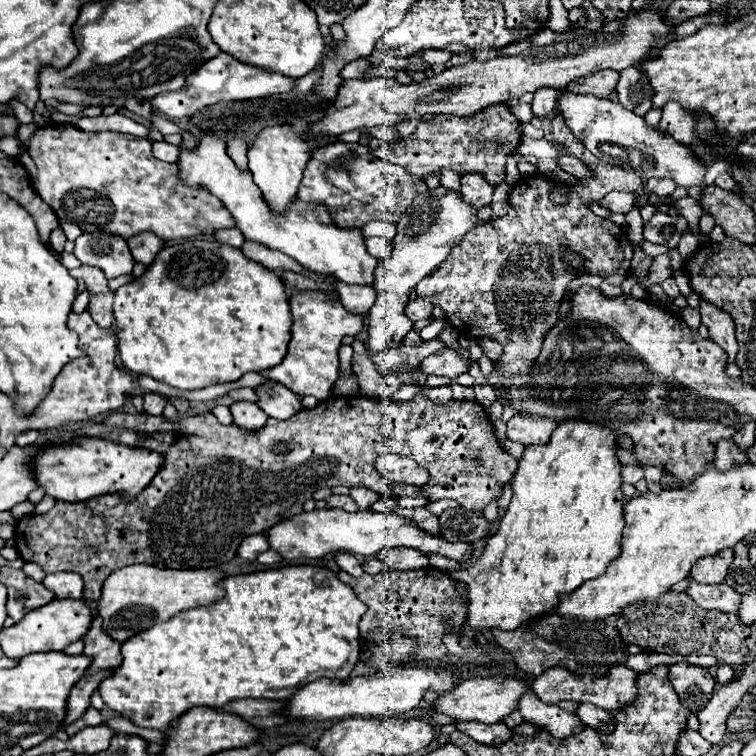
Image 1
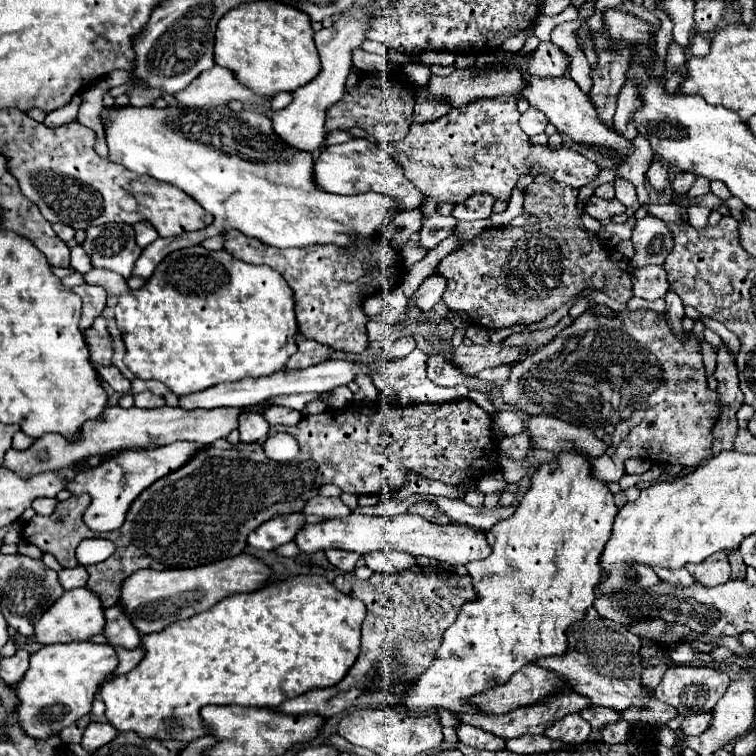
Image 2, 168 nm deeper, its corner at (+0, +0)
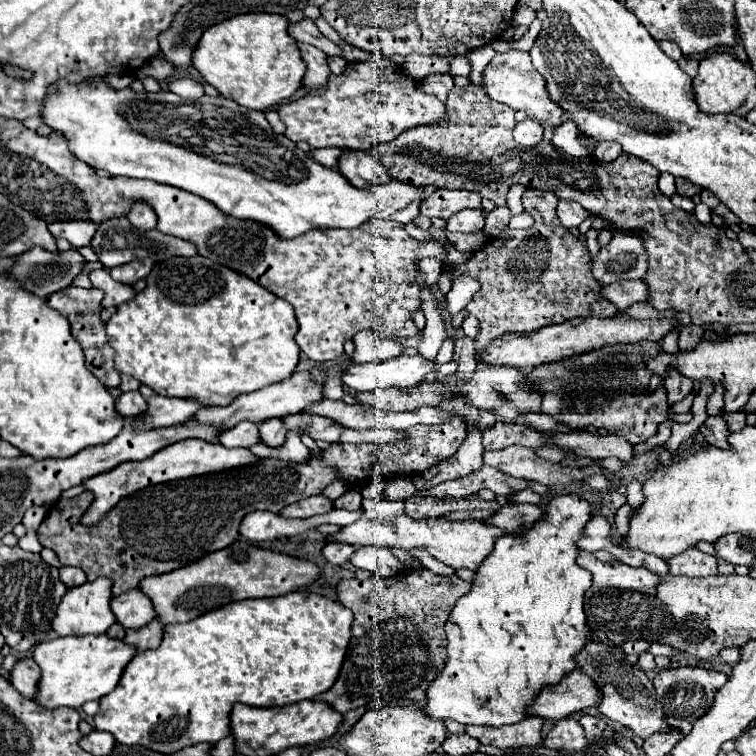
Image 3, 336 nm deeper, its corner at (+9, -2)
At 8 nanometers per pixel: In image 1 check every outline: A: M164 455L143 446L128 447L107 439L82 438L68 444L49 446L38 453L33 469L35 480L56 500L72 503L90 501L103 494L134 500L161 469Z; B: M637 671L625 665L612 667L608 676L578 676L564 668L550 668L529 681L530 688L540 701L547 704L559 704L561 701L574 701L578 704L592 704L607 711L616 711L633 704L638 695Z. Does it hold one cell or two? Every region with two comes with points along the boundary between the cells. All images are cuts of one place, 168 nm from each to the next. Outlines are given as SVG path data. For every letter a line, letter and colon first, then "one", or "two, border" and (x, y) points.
A: one
B: one

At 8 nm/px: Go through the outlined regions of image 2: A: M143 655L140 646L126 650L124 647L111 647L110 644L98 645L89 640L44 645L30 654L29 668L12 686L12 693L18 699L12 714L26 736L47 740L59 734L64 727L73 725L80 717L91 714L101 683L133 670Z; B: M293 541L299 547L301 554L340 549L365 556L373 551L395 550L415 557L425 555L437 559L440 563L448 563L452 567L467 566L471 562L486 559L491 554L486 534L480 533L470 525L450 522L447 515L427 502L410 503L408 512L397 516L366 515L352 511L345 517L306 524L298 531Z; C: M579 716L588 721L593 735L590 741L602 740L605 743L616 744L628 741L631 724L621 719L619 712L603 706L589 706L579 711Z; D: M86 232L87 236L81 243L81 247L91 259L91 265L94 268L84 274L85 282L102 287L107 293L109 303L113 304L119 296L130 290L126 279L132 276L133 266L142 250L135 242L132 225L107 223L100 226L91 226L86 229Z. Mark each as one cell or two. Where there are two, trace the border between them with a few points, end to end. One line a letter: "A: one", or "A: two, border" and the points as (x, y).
A: two, border (115, 648), (117, 663), (108, 677)
B: two, border (408, 512), (419, 514), (431, 522), (449, 523)
C: two, border (620, 719), (605, 724), (599, 730), (602, 739)
D: two, border (94, 268), (104, 268), (117, 272), (125, 280)

